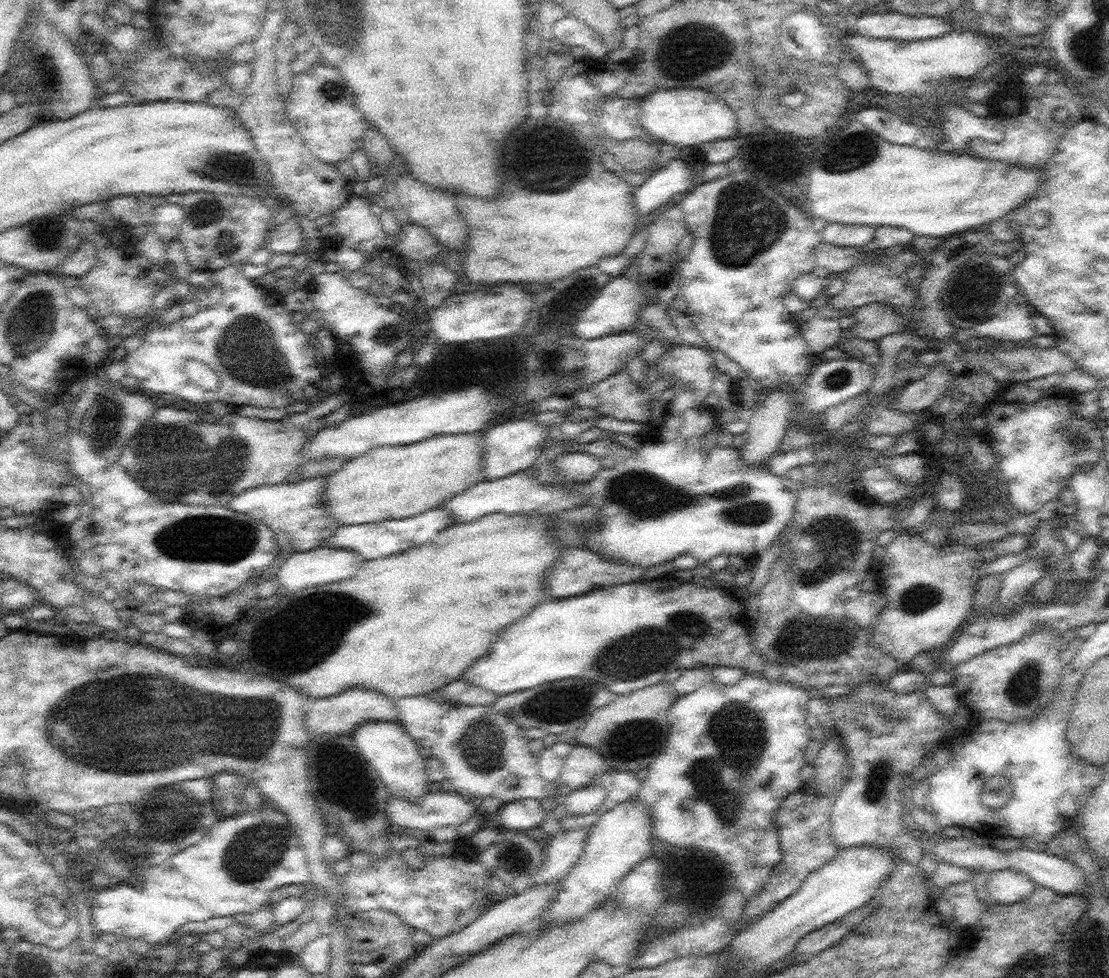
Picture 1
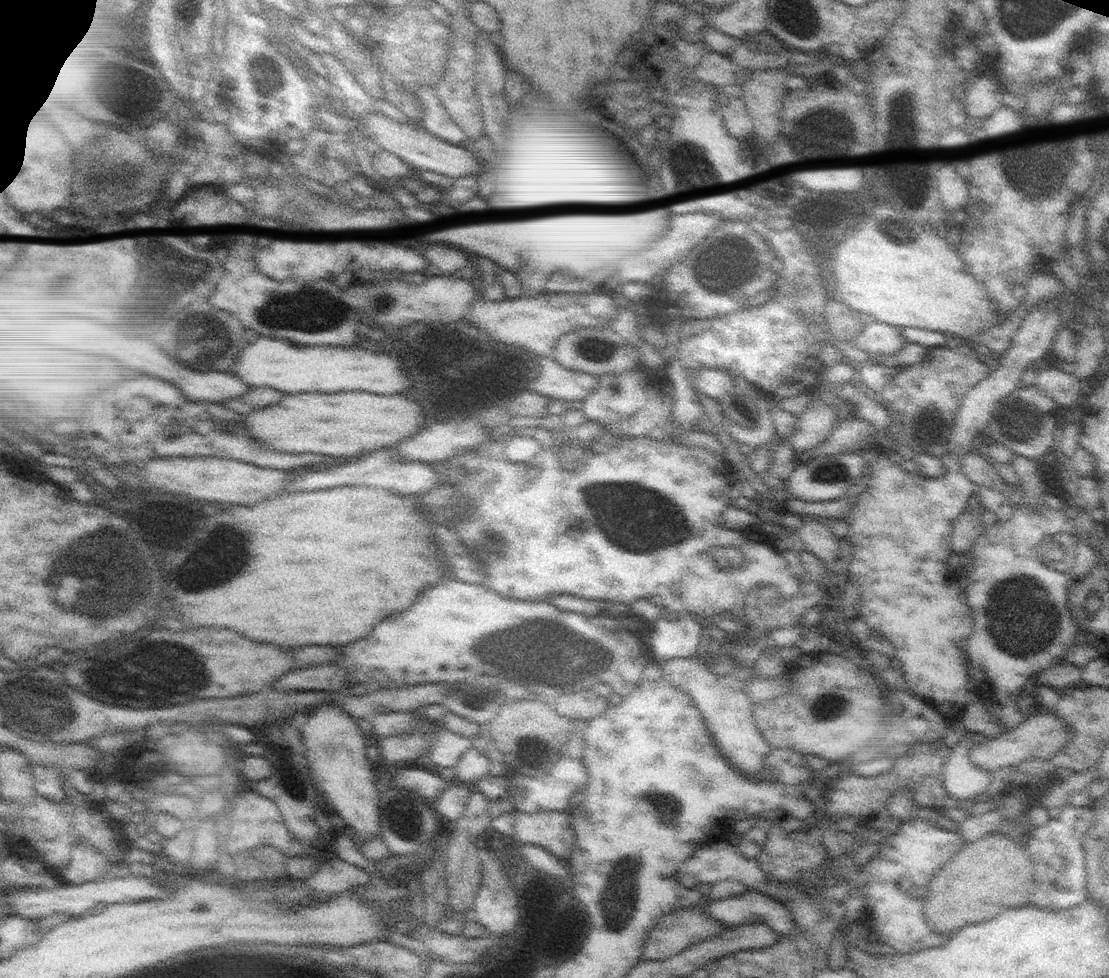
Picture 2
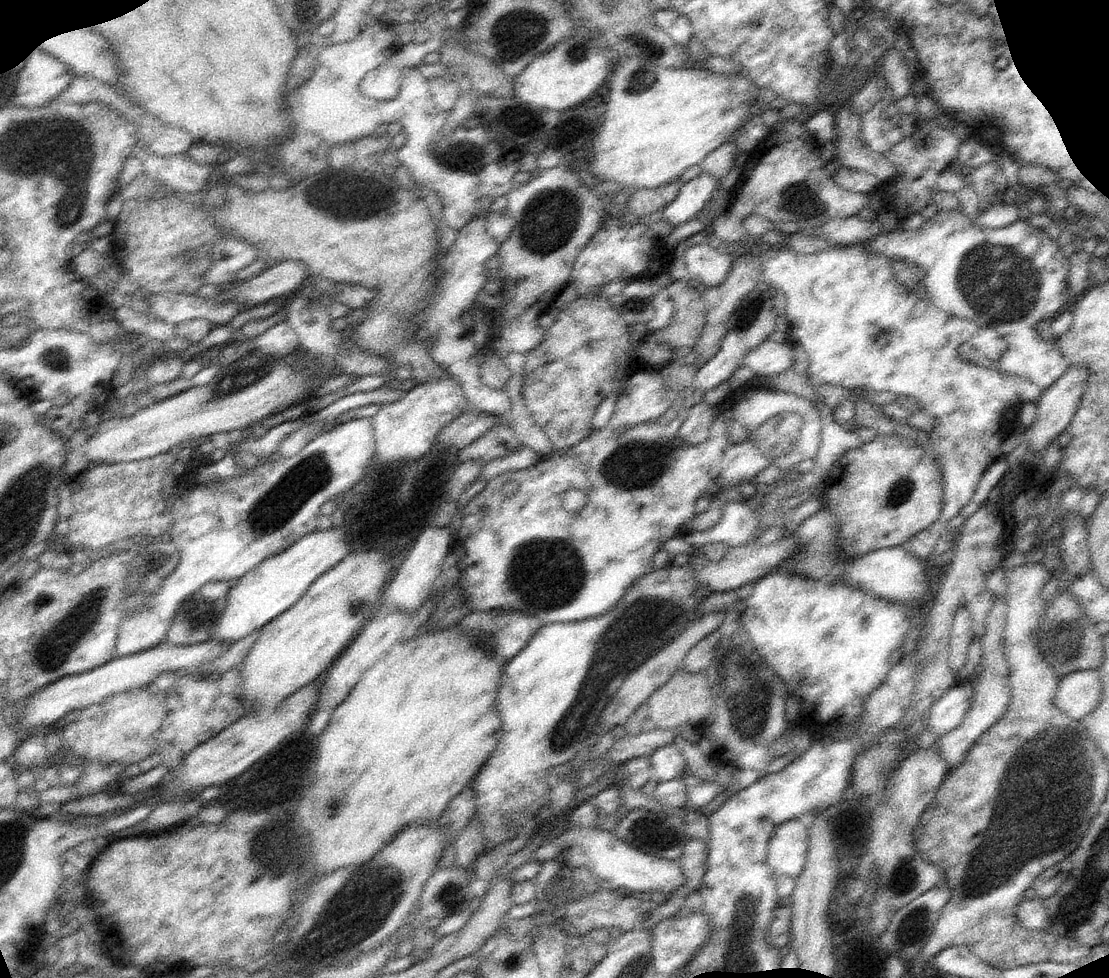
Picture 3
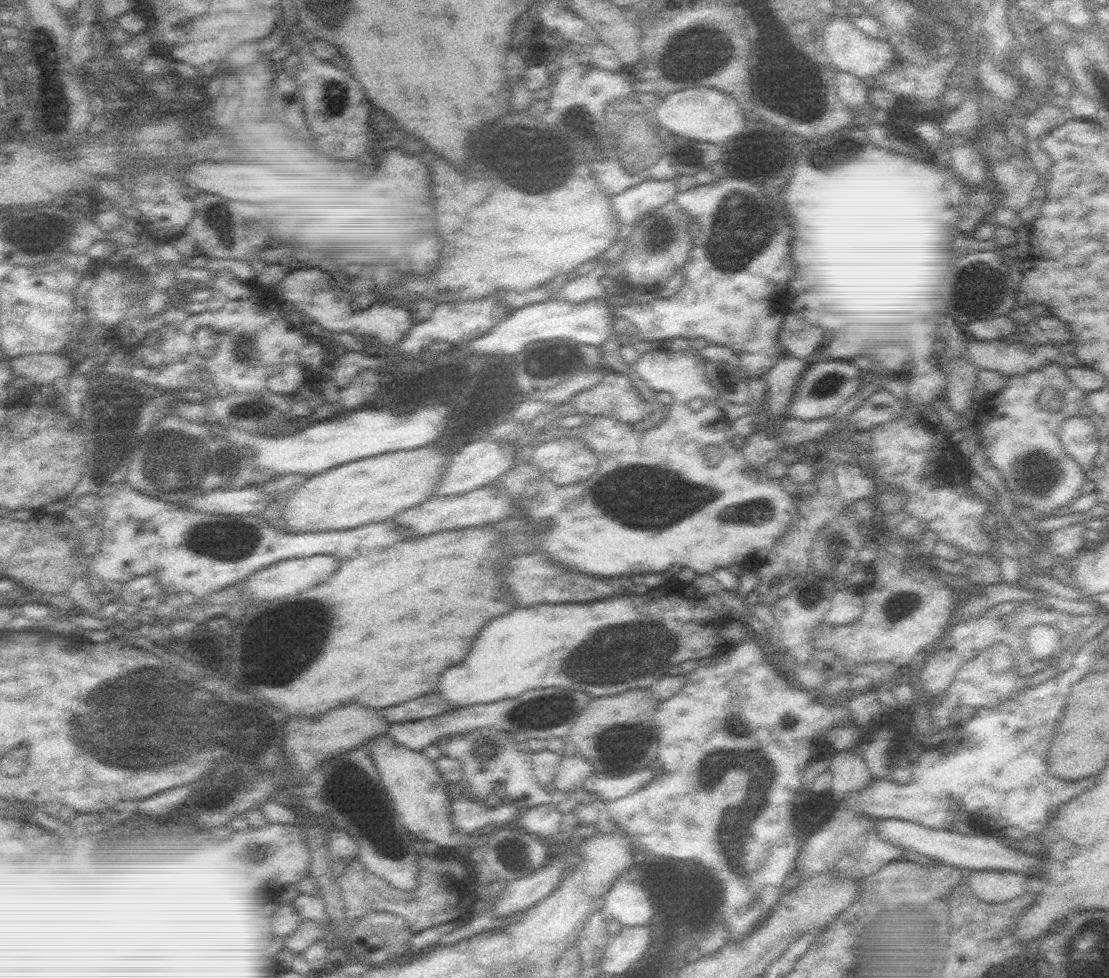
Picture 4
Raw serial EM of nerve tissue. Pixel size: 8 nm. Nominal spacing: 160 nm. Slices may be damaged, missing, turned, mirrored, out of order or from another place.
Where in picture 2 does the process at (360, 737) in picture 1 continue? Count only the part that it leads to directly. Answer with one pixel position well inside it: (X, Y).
(335, 745)

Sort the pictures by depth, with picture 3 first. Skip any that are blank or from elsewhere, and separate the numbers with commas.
3, 2, 4, 1

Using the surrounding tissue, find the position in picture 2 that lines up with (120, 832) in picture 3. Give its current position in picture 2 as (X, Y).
(0, 457)

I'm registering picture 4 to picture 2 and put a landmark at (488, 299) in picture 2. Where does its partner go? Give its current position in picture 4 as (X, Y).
(440, 343)

